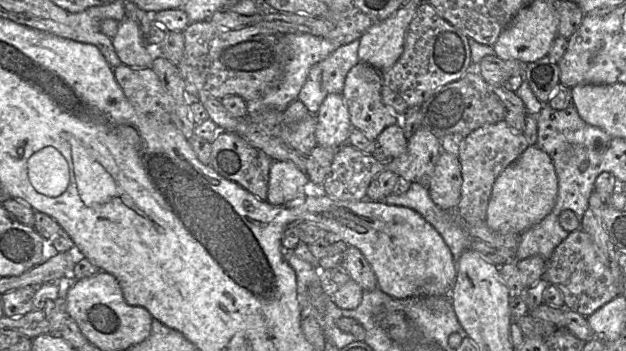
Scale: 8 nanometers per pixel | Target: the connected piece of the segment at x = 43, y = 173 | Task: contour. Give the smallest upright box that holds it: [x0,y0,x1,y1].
[28,146,69,197]

